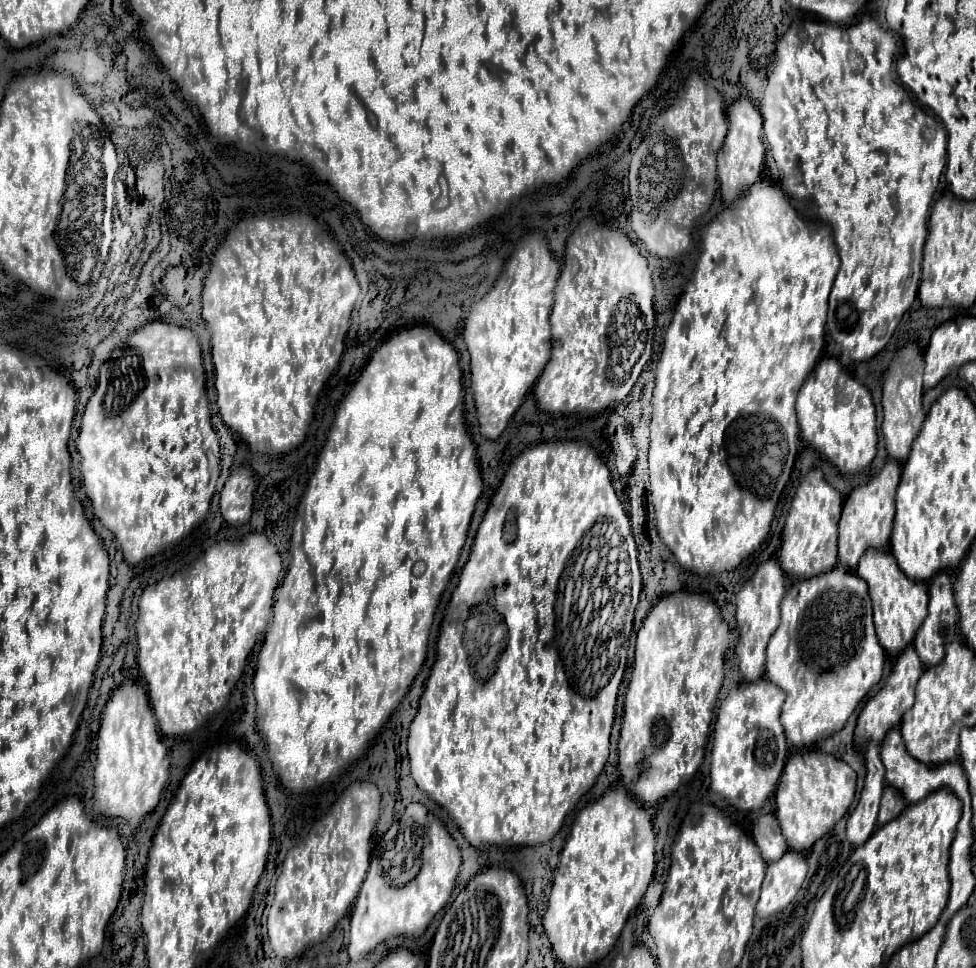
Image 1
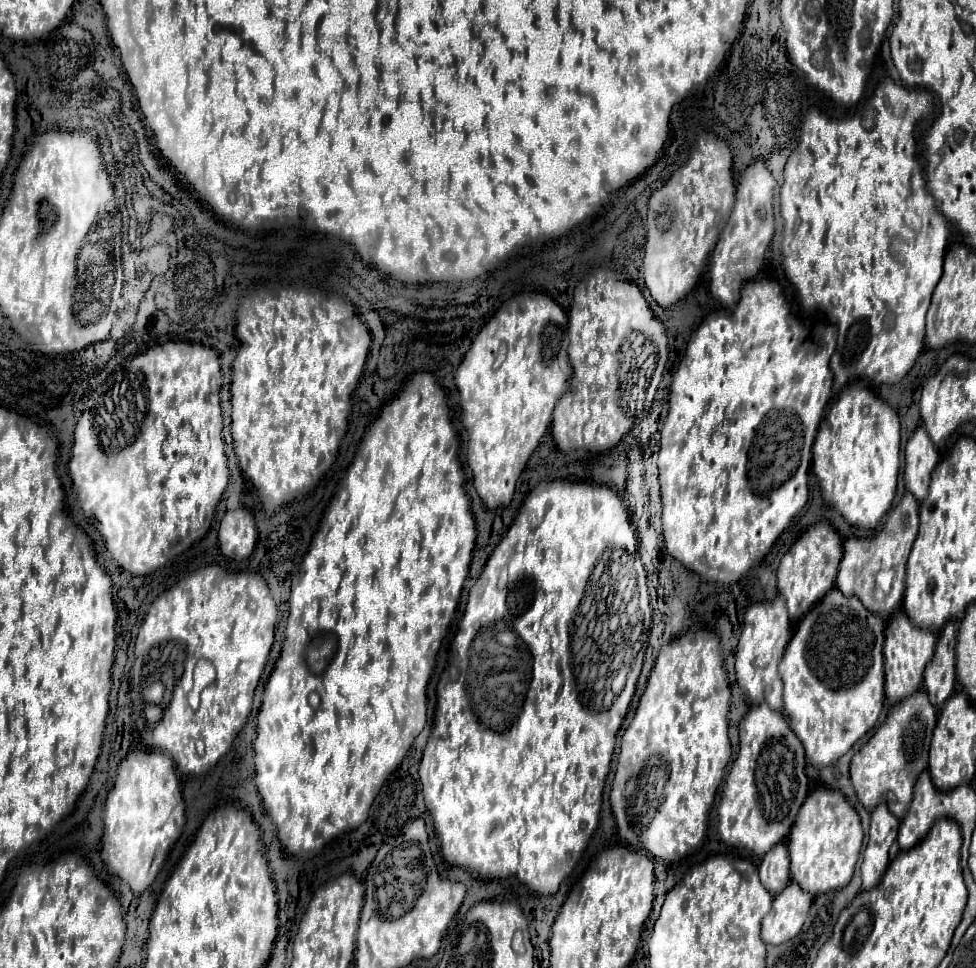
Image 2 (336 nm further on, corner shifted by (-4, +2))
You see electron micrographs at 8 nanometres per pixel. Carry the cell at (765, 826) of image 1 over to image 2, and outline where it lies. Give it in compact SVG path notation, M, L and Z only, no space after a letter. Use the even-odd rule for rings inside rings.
M777 843L773 847L773 851L769 851L761 859L759 877L761 877L763 887L767 887L767 891L771 895L779 895L779 891L783 891L783 887L787 887L791 877L789 877L789 855L787 855L785 843Z

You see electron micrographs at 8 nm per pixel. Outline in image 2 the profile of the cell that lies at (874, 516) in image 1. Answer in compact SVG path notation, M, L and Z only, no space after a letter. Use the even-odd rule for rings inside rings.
M905 493L899 505L889 513L889 519L885 527L875 533L869 539L857 539L851 537L843 543L843 559L839 565L839 575L837 575L837 589L843 591L845 595L855 595L863 601L867 609L873 613L879 613L881 619L891 619L895 613L901 611L903 603L903 593L905 593L905 565L909 551L913 547L915 535L919 531L919 503L911 493ZM879 571L893 571L893 583L887 595L877 593L875 595L875 579Z

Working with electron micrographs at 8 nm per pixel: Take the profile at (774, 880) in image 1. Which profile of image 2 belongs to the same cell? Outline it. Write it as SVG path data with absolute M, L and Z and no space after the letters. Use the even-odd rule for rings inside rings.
M791 881L775 899L769 915L763 919L761 937L765 943L779 945L793 939L809 913L813 897L807 895L795 881Z

